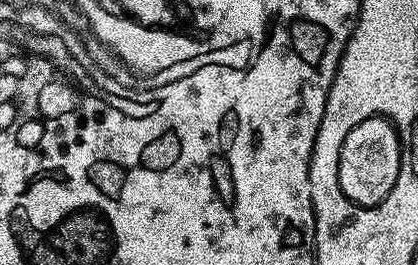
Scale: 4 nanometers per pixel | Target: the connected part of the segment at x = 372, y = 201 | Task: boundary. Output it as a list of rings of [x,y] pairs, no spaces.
[[[369,117],[345,136],[338,153],[338,182],[345,197],[362,208],[377,208],[394,189],[401,160],[395,126],[385,118]]]

